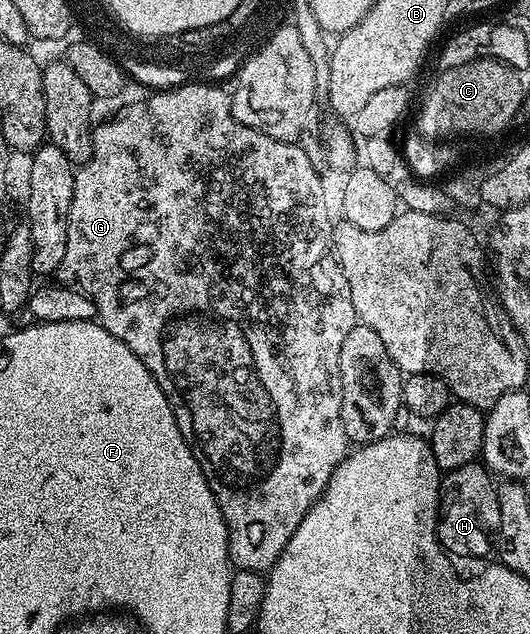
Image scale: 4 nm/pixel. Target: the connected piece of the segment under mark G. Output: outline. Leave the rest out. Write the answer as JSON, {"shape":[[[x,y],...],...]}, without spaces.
{"shape":[[[186,84],[172,88],[162,88],[153,92],[150,98],[145,98],[142,102],[133,102],[126,110],[117,110],[115,116],[102,121],[93,131],[93,151],[91,160],[87,160],[74,173],[73,195],[71,196],[71,212],[67,216],[67,253],[63,256],[63,264],[59,264],[55,275],[56,281],[62,286],[70,286],[72,290],[82,290],[95,304],[97,318],[101,327],[111,336],[115,336],[155,376],[159,388],[167,396],[171,408],[175,412],[175,420],[179,424],[179,432],[193,448],[193,455],[199,460],[199,464],[205,473],[207,484],[217,501],[219,512],[223,512],[223,520],[229,529],[229,561],[237,570],[252,570],[267,572],[275,564],[275,560],[281,558],[283,548],[289,547],[291,536],[296,534],[303,516],[313,509],[317,502],[317,497],[325,490],[329,481],[329,475],[333,469],[350,453],[351,443],[347,432],[343,432],[343,422],[341,420],[341,381],[339,380],[339,352],[343,349],[343,340],[347,340],[347,332],[351,328],[358,326],[355,304],[351,304],[351,284],[347,284],[347,276],[343,276],[343,268],[337,259],[337,253],[333,250],[333,228],[334,219],[329,219],[329,206],[325,203],[325,186],[321,183],[321,170],[308,159],[307,152],[303,150],[297,142],[284,142],[275,140],[255,128],[247,128],[247,124],[239,124],[231,112],[229,103],[230,95],[221,91],[222,87],[217,84]]]}

